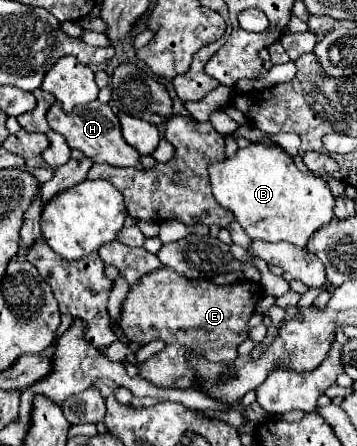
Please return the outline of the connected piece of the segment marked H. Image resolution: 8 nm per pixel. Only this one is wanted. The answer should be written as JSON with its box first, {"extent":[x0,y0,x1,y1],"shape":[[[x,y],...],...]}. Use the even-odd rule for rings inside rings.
{"extent":[46,100,142,170],"shape":[[[100,100],[90,102],[88,106],[76,106],[76,110],[72,110],[72,114],[66,114],[62,110],[62,106],[58,102],[54,102],[48,108],[46,120],[50,124],[50,128],[58,134],[62,134],[68,142],[70,148],[78,148],[84,152],[84,156],[88,156],[90,160],[98,162],[98,164],[110,164],[110,166],[132,166],[142,170],[140,166],[140,154],[136,150],[132,150],[132,146],[128,146],[122,138],[120,132],[120,122],[116,118],[116,114],[108,108],[108,104],[102,104]]]}

